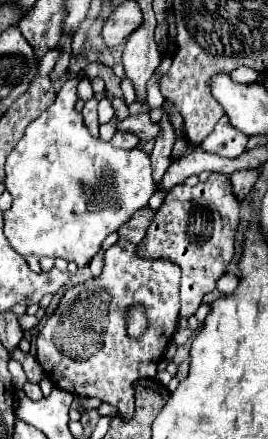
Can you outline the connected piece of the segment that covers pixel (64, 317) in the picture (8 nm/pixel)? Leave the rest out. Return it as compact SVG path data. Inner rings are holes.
M120 238L106 250L100 278L66 290L56 312L38 332L36 360L54 386L86 398L98 396L116 406L122 420L130 420L134 416L132 382L156 376L156 366L176 332L178 312L180 268L168 260L146 262L136 256L132 242ZM136 302L144 304L148 320L156 320L138 340L130 338L124 328L124 310Z

